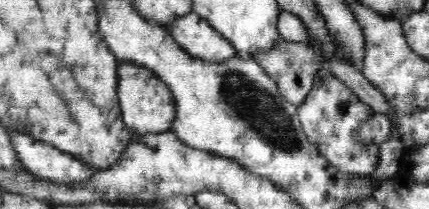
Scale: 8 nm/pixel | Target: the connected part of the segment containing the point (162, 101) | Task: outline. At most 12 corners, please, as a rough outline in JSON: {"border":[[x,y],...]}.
{"border":[[118,65],[118,98],[134,135],[172,131],[174,97],[147,67]]}

